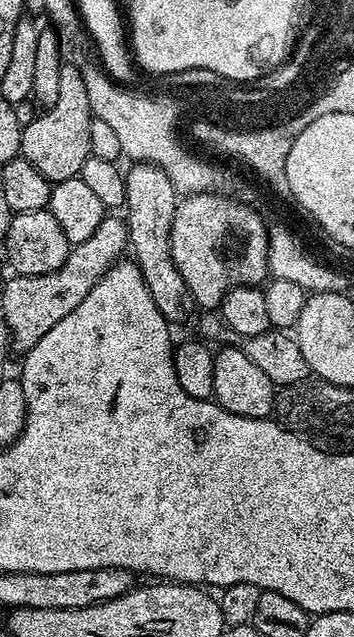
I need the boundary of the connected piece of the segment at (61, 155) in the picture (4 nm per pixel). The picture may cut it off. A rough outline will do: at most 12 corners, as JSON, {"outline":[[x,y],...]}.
{"outline":[[78,66],[21,131],[20,156],[50,183],[80,174],[94,118]]}

